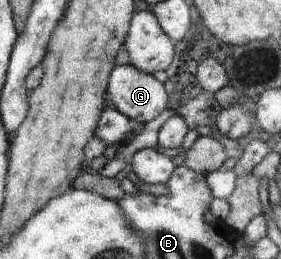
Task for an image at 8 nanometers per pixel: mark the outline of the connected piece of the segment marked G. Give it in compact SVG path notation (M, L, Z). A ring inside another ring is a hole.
M126 64L114 68L107 97L122 115L146 124L168 108L169 94L152 74L138 73L134 66Z

